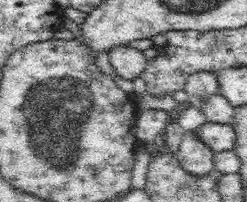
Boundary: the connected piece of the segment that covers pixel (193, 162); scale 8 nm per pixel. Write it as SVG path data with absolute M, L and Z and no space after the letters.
M195 131L185 133L175 155L181 167L193 175L209 175L214 170L214 152L201 141Z

